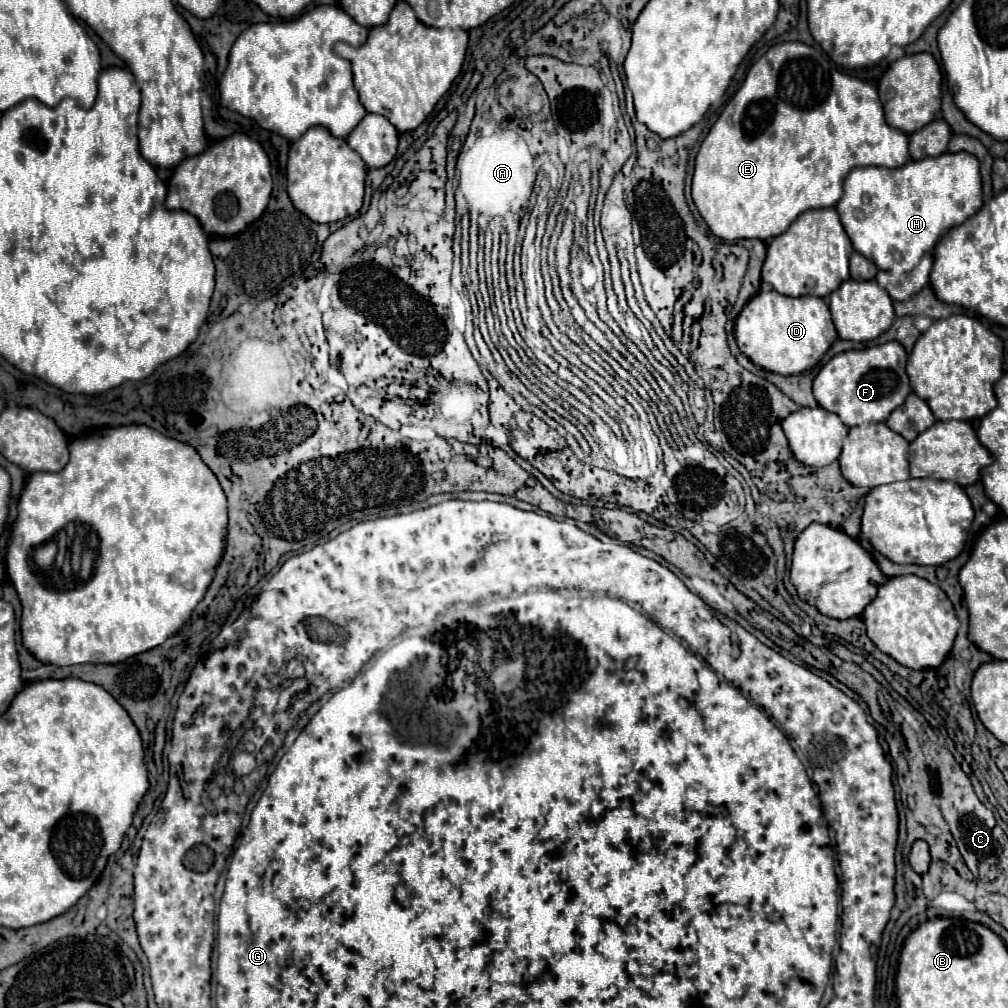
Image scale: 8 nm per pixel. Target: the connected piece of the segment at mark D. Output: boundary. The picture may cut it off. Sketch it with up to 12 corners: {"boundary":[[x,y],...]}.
{"boundary":[[762,287],[734,329],[758,367],[798,375],[838,339],[828,305]]}

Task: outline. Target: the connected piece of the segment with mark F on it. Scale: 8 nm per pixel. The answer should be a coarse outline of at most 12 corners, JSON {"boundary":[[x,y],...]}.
{"boundary":[[898,341],[840,353],[814,379],[846,427],[884,423],[908,395]]}

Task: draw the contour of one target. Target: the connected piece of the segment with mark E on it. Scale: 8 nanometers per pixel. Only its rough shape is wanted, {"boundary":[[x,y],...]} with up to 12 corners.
{"boundary":[[824,51],[760,57],[696,155],[728,243],[908,163],[876,89]]}

